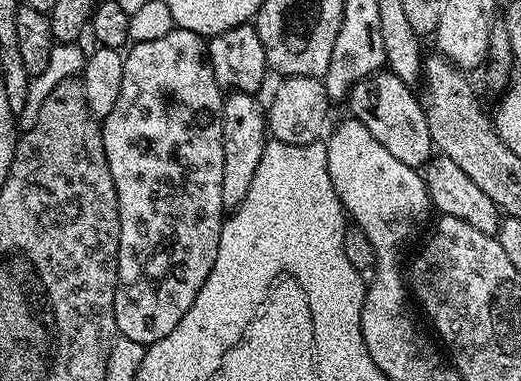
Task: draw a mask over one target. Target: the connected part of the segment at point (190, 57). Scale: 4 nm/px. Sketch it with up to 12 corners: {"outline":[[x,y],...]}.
{"outline":[[206,39],[134,42],[101,122],[117,333],[163,340],[223,221]]}

